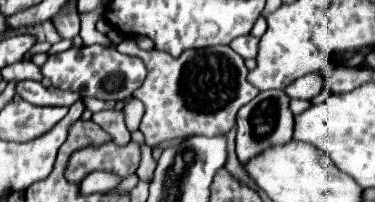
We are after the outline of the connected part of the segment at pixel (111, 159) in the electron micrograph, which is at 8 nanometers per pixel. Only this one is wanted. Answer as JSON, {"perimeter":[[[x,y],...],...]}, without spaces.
{"perimeter":[[[113,140],[101,146],[85,146],[75,150],[67,162],[65,178],[71,184],[79,184],[89,172],[105,170],[113,172],[119,178],[127,178],[137,172],[141,162],[141,146],[137,142],[129,142],[125,146],[117,146]]]}

